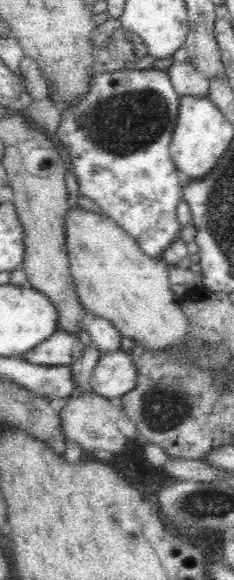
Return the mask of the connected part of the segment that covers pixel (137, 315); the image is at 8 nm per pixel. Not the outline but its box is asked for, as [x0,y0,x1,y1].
[63,207,188,351]

